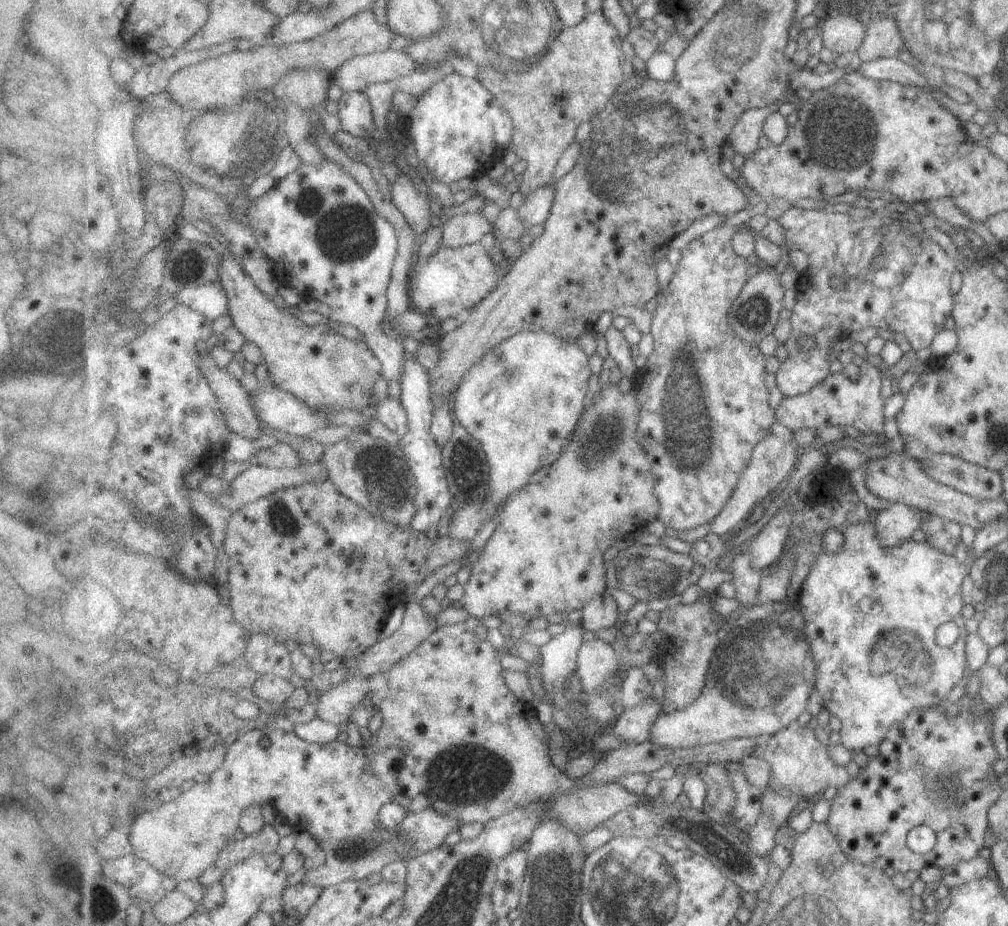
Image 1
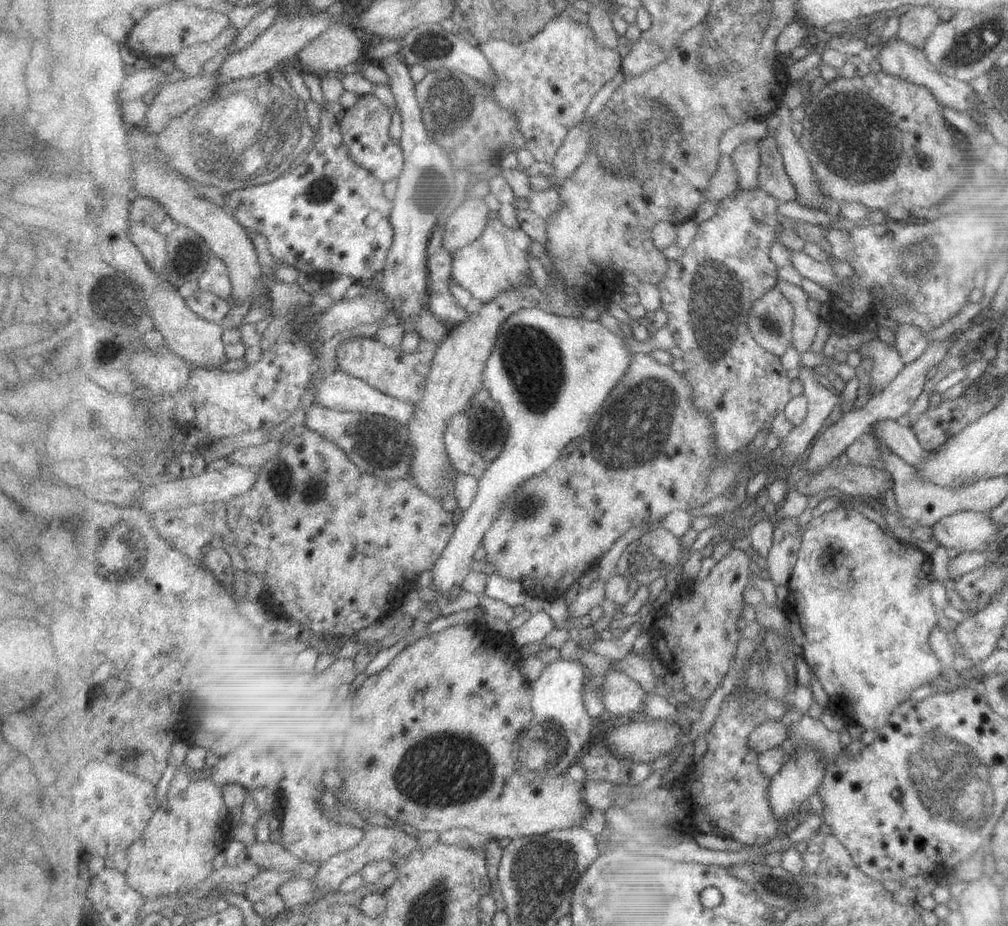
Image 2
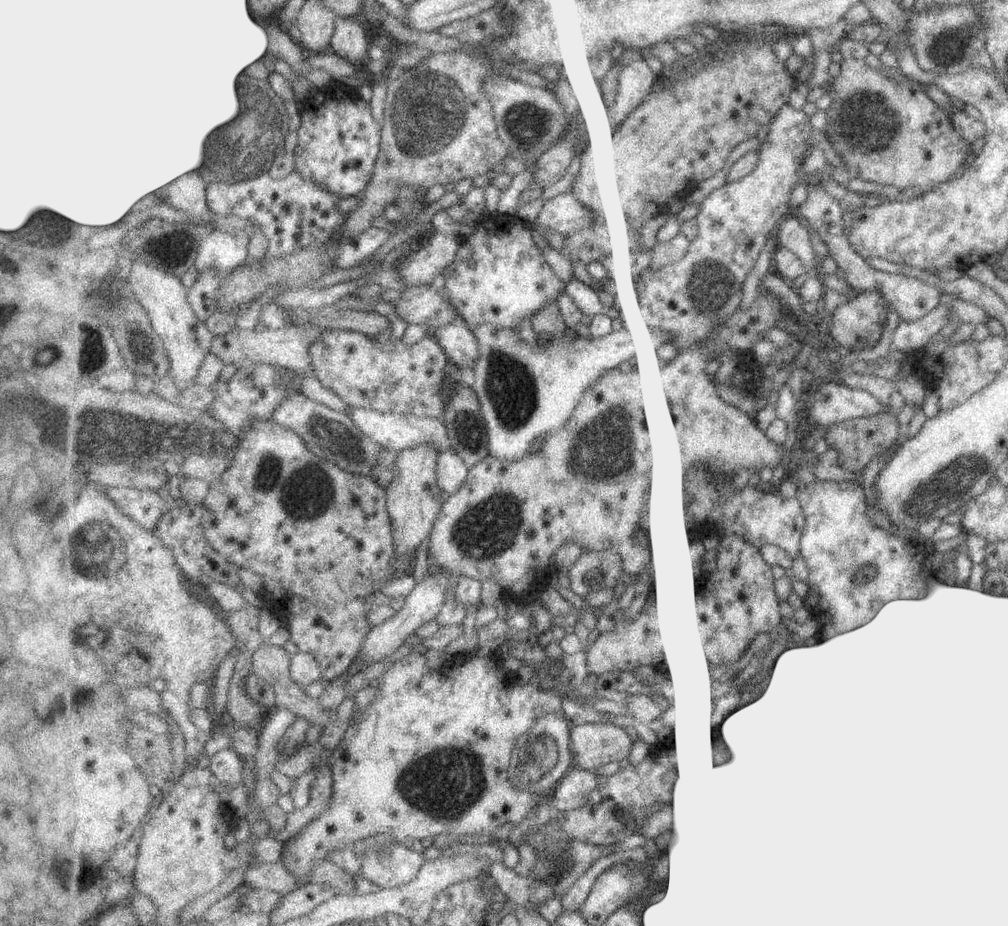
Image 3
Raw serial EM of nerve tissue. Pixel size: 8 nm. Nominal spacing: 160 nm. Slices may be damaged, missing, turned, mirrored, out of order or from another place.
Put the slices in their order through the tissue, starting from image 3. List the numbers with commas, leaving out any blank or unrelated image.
3, 2, 1

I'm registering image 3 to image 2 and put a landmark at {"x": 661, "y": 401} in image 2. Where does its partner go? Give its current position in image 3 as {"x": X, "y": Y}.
{"x": 624, "y": 415}

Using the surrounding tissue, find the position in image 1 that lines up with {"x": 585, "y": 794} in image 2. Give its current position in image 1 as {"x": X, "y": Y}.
{"x": 597, "y": 788}

